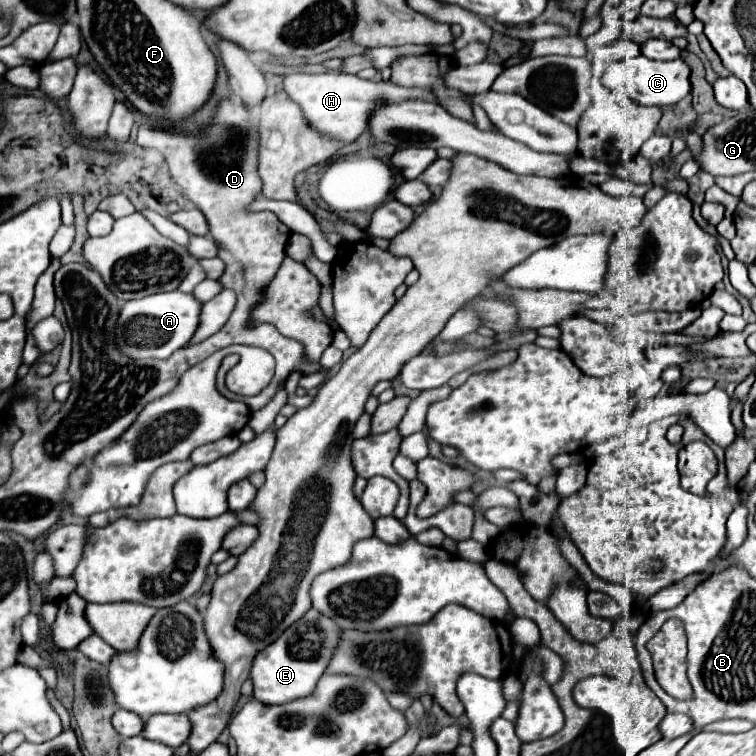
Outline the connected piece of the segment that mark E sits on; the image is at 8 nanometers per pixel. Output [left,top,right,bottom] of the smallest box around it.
[250,608,342,704]

